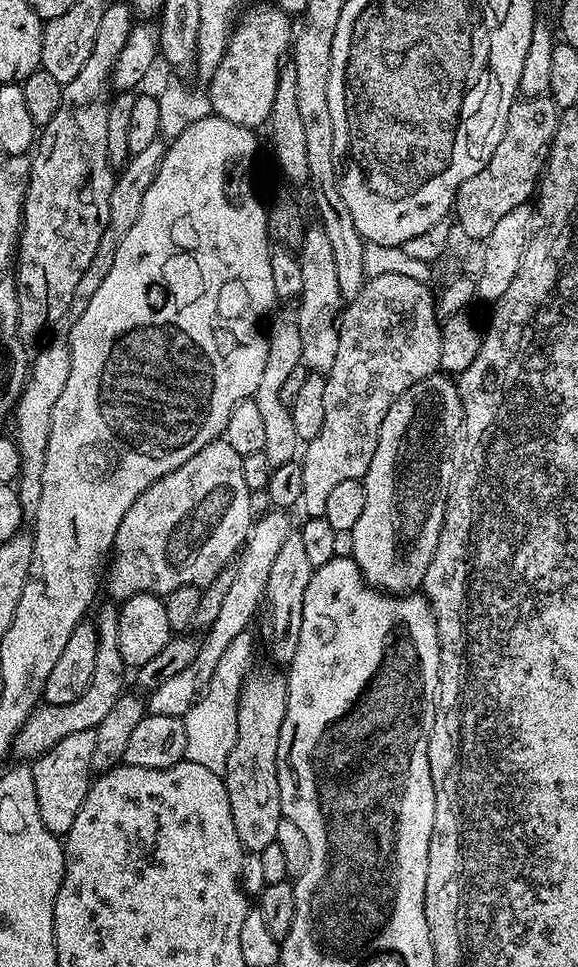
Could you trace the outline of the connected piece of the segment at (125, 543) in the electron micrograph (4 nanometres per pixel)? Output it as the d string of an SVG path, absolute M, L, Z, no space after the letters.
M223 438L202 446L194 458L182 462L170 474L158 478L126 510L118 526L118 534L112 543L110 563L106 568L106 592L113 601L129 600L134 594L153 592L158 597L178 590L178 586L205 586L224 568L233 563L234 557L243 549L244 539L252 529L253 493L248 491L246 477L242 475L244 457Z

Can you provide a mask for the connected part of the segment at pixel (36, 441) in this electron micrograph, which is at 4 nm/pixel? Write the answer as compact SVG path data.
M157 138L154 142L150 142L150 146L146 146L146 150L135 153L113 179L110 190L110 218L106 222L106 230L102 230L102 242L98 242L98 250L94 258L90 258L90 266L86 266L86 274L82 274L78 286L74 286L74 298L70 306L66 306L62 318L54 321L54 328L64 333L62 336L54 337L49 344L41 343L40 353L37 356L35 353L31 357L28 381L24 384L22 394L16 399L14 409L14 420L16 416L14 439L18 446L18 454L22 454L22 466L16 489L25 523L33 523L37 516L42 496L42 470L46 466L46 446L50 442L50 422L54 418L54 405L58 403L62 390L66 390L66 378L70 378L72 348L68 344L68 336L64 334L71 333L74 322L78 322L86 306L90 306L90 298L94 298L94 290L98 290L98 286L102 286L102 281L106 279L106 274L110 274L110 266L114 266L114 254L118 254L118 246L122 246L126 234L130 234L134 222L138 222L142 214L142 198L146 198L146 190L150 190L158 174L165 147L163 139Z

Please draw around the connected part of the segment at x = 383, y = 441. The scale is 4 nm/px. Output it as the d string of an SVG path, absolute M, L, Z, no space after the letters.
M441 371L435 372L432 376L422 378L422 382L414 382L414 386L410 386L410 390L406 390L406 394L398 396L390 406L390 410L386 410L386 418L382 418L382 434L378 434L378 450L374 450L374 458L370 462L370 470L363 479L364 489L366 490L366 510L362 510L362 515L358 517L358 526L354 526L351 530L353 536L351 557L356 561L356 565L360 567L360 572L364 575L364 579L367 580L373 588L389 594L412 594L423 585L424 575L430 566L430 562L434 558L434 550L438 546L438 538L442 530L448 493L451 492L456 479L458 471L456 444L458 448L462 440L463 426L464 407L460 401L460 390L457 381L453 379L451 375Z

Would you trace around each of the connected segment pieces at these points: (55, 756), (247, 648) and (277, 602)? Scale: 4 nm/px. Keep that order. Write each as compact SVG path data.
M81 730L78 734L70 734L62 738L48 752L35 757L31 765L34 774L34 790L38 794L38 814L42 814L42 822L46 822L46 830L55 836L63 837L74 826L74 818L78 818L78 810L82 810L82 802L88 793L88 786L94 779L92 759L96 734L93 730Z
M251 631L238 634L230 646L218 658L218 666L214 666L214 676L202 694L202 698L191 710L183 716L186 726L187 759L198 762L198 766L206 766L206 770L214 770L223 774L226 762L230 758L230 750L234 750L238 738L238 698L248 677L252 664L252 635Z
M299 531L288 534L285 542L282 542L278 555L274 558L270 581L267 582L265 599L270 618L270 654L274 661L282 664L291 663L294 650L297 649L298 634L301 630L302 603L305 602L306 587L310 584L315 569L307 560L307 553L303 546L302 536Z

